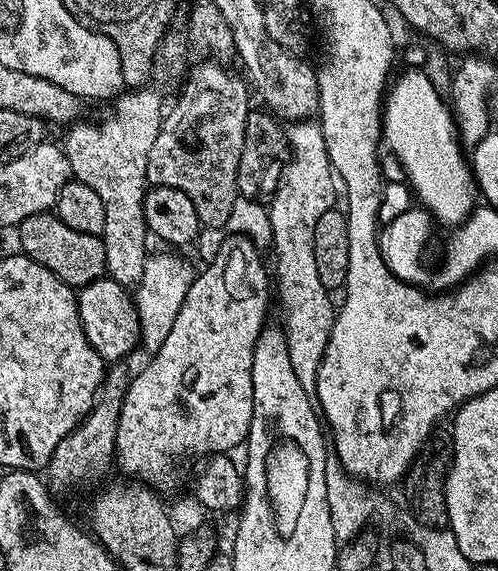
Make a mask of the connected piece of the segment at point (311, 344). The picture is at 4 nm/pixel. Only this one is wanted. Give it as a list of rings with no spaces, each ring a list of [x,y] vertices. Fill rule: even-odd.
[[[294,121],[288,127],[287,135],[289,156],[281,171],[277,189],[268,199],[267,209],[273,233],[271,248],[277,253],[275,290],[281,293],[281,306],[285,309],[283,329],[291,368],[300,386],[311,394],[319,384],[318,370],[323,366],[335,317],[335,302],[329,299],[332,298],[330,291],[323,288],[315,265],[315,223],[319,216],[323,216],[323,212],[334,209],[336,202],[333,201],[336,198],[338,201],[339,186],[327,156],[323,132],[316,121]]]

